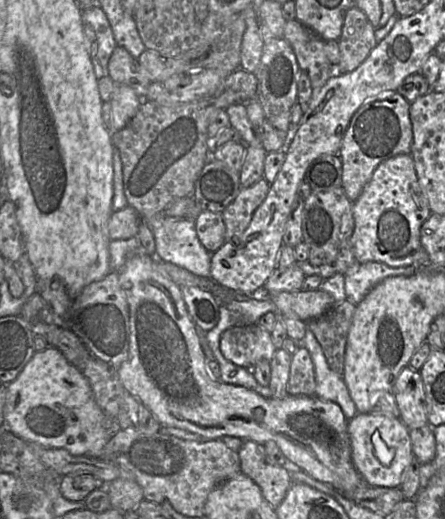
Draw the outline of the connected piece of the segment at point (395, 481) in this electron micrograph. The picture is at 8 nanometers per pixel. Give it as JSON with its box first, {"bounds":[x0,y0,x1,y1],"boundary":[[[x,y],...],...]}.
{"bounds":[348,413,412,487],"boundary":[[[357,413],[348,420],[351,457],[356,470],[370,486],[399,487],[412,461],[409,428],[398,417],[382,413]]]}

